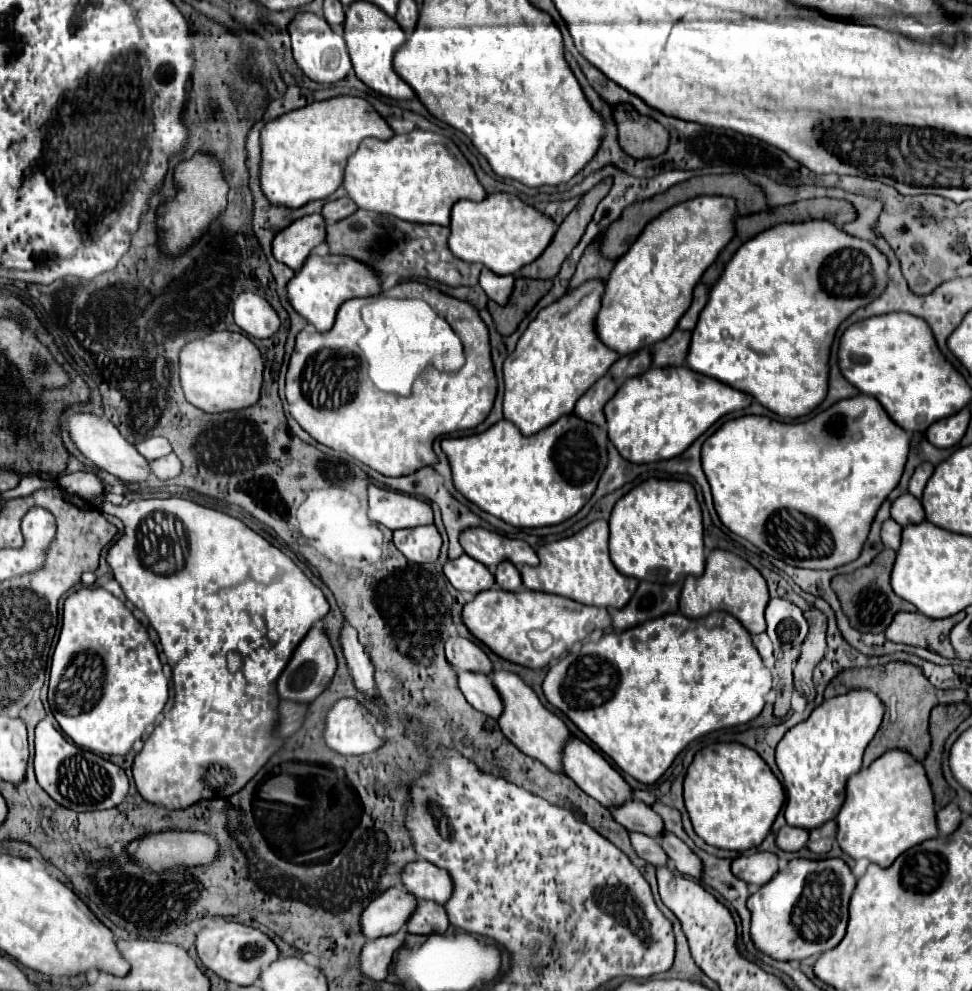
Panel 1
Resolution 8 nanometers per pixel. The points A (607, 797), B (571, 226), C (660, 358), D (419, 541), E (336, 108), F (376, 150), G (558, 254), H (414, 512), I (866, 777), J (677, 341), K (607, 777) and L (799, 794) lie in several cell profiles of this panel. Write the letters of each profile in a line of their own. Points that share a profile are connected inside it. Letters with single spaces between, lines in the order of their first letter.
A K
B G
C J
D
E
F
H
I
L

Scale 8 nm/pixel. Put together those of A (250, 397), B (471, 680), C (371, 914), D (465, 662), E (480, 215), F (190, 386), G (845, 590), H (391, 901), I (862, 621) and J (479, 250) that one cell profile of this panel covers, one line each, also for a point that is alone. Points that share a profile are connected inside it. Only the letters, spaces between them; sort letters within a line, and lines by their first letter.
A F
B
C H
D
E J
G I

